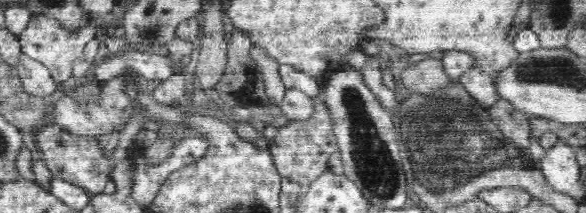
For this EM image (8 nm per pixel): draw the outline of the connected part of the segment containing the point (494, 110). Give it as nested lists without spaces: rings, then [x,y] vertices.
[[[499,98],[499,101],[489,107],[488,114],[499,126],[501,133],[512,143],[518,144],[520,147],[530,147],[531,126],[526,113],[517,111],[506,99]]]

